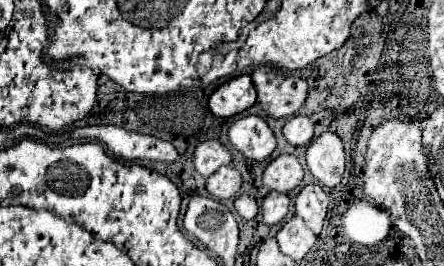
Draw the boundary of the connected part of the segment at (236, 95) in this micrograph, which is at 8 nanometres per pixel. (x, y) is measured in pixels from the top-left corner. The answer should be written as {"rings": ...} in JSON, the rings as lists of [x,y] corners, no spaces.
{"rings":[[[235,76],[221,84],[211,96],[209,96],[209,110],[215,116],[229,118],[235,114],[241,114],[249,106],[253,106],[257,100],[257,92],[253,88],[253,82],[249,76]]]}

